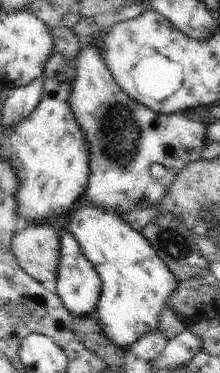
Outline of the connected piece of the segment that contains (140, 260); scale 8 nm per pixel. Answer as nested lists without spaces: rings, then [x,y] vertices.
[[[83,206],[68,214],[65,225],[100,276],[102,289],[95,319],[115,346],[127,350],[143,334],[151,334],[155,330],[166,334],[166,341],[169,342],[181,332],[195,329],[196,324],[185,320],[167,304],[179,284],[177,276],[157,256],[143,234],[121,220],[117,212]]]

